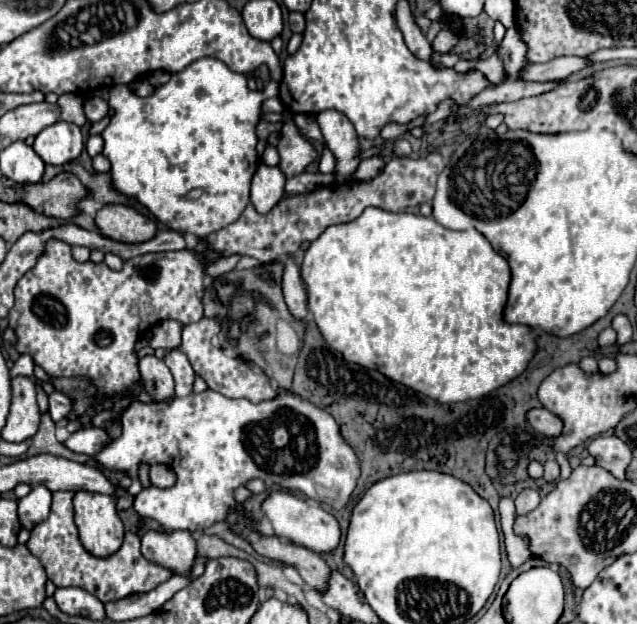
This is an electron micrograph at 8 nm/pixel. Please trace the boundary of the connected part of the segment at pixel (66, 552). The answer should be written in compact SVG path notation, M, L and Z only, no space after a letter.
M55 492L49 518L31 530L31 538L27 542L27 548L31 550L31 554L35 554L41 560L41 564L47 572L47 578L57 588L77 586L77 588L83 588L85 592L93 594L101 602L113 602L113 600L121 600L121 598L127 598L133 594L151 592L161 582L171 578L171 572L167 568L155 566L153 562L147 562L143 558L141 538L133 532L125 534L123 546L111 558L91 556L79 542L77 526L73 522L73 496L75 496L73 492Z

